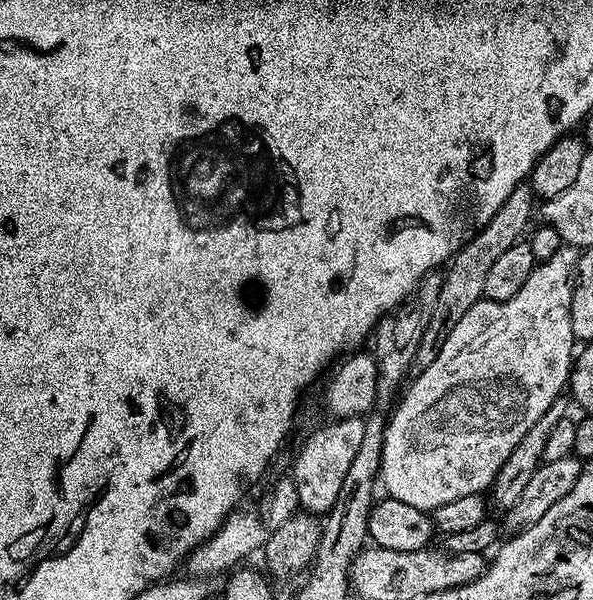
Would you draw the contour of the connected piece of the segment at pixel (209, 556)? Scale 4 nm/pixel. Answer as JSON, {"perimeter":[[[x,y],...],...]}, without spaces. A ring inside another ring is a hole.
{"perimeter":[[[284,476],[276,484],[269,500],[269,506],[265,512],[266,520],[271,522],[269,525],[263,522],[257,513],[243,509],[239,508],[232,511],[229,517],[219,526],[217,533],[211,534],[194,552],[188,555],[185,568],[193,573],[190,575],[197,578],[210,578],[209,576],[219,574],[223,570],[225,570],[224,572],[230,571],[240,562],[243,562],[239,561],[240,559],[245,559],[249,554],[253,552],[258,553],[272,532],[270,525],[276,526],[284,523],[285,520],[298,513],[300,509],[294,478]]]}

